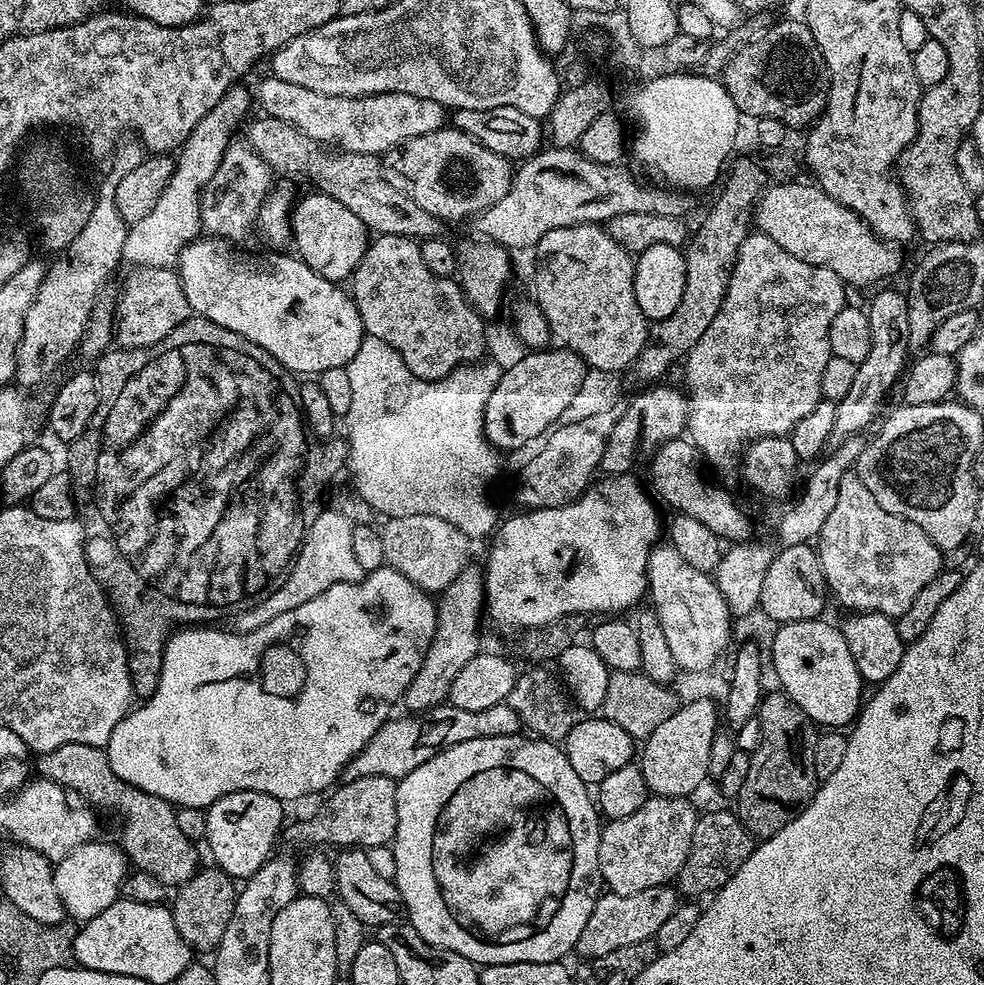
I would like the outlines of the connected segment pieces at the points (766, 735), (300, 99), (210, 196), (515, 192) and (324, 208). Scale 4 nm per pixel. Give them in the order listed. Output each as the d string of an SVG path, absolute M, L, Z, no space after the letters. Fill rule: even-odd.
M782 692L767 693L757 712L759 745L750 754L749 772L734 797L735 814L750 830L775 830L786 826L814 798L818 781L814 774L814 746L818 730L796 702Z
M266 76L255 88L254 98L265 115L294 126L308 138L352 153L382 156L410 138L433 133L446 124L446 109L440 103L401 92L370 96L326 95Z
M244 142L229 144L214 183L204 187L204 193L200 195L200 223L203 231L212 238L223 238L229 242L239 241L236 239L248 227L256 224L256 215L273 187L272 169L253 148Z
M545 147L528 157L515 169L510 190L494 206L490 206L481 212L478 217L480 223L479 234L485 241L500 244L507 250L514 248L535 249L536 243L550 230L562 226L574 226L575 224L599 224L603 225L610 218L618 214L634 214L635 212L649 212L650 214L666 214L667 216L685 215L688 208L688 200L683 191L665 190L660 188L647 188L632 172L627 172L620 164L599 164L590 158L586 158L575 147L557 148Z
M309 191L309 196L304 196L295 201L292 210L292 240L296 249L295 255L304 261L310 270L322 274L322 278L344 282L351 277L352 271L362 262L370 243L370 233L367 226L358 218L358 214L350 211L350 206L342 206L338 198L330 198L325 192Z

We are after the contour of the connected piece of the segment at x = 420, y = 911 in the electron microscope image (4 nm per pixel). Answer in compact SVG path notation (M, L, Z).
M524 734L508 737L475 738L473 741L460 742L449 748L443 748L429 761L423 762L416 770L399 779L396 785L398 798L398 826L396 839L391 845L390 853L396 859L394 879L396 889L404 899L404 910L407 923L423 940L438 946L442 950L454 950L462 958L470 958L477 966L486 964L505 964L506 962L550 962L563 961L564 955L575 949L578 938L596 901L602 895L602 881L598 866L598 846L602 817L594 803L589 785L574 774L568 756L563 747L553 741L529 738Z

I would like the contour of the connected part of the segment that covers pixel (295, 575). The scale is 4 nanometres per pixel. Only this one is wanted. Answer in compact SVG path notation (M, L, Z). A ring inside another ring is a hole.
M322 510L318 518L308 525L308 531L300 543L300 550L292 567L288 569L282 586L270 594L258 606L250 606L250 610L239 612L234 618L234 628L237 632L249 632L258 630L258 626L266 626L278 614L286 614L286 610L294 610L294 606L302 606L302 602L310 602L318 594L322 594L330 586L335 584L357 584L364 579L365 573L362 566L354 559L354 553L350 551L352 542L353 524L341 514L329 510Z

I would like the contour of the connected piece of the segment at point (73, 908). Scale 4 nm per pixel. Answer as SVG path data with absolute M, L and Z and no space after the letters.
M93 838L78 846L54 868L54 886L58 886L58 898L62 898L64 911L73 921L83 922L102 914L121 895L124 877L130 871L130 861L115 843L103 844Z

